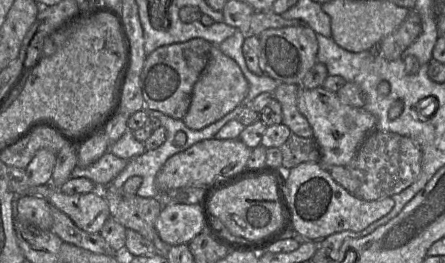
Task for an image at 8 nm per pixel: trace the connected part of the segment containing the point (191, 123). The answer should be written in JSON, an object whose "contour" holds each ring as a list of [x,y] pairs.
{"contour":[[[213,45],[206,68],[194,85],[190,107],[183,118],[184,124],[191,130],[201,130],[220,120],[234,110],[246,97],[248,81],[238,64],[226,56],[217,45]]]}

